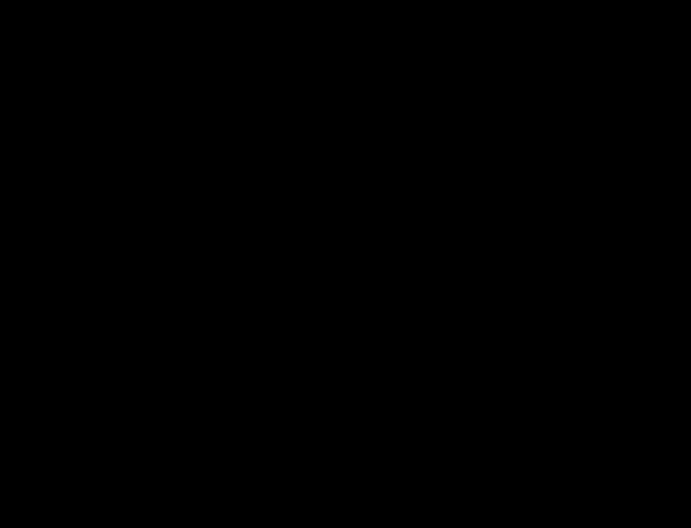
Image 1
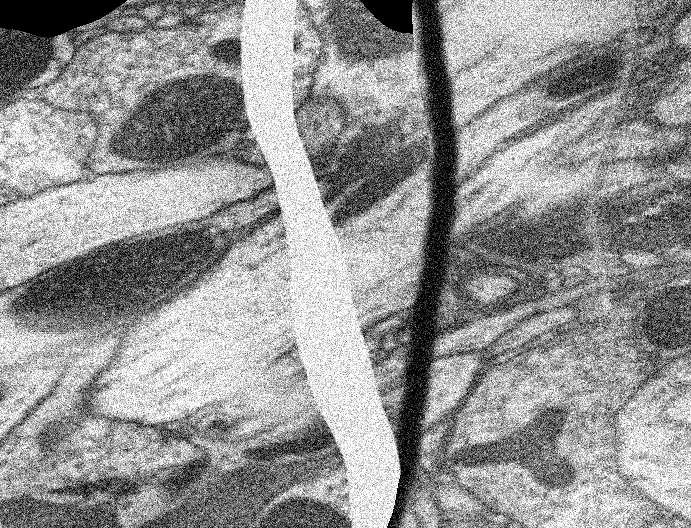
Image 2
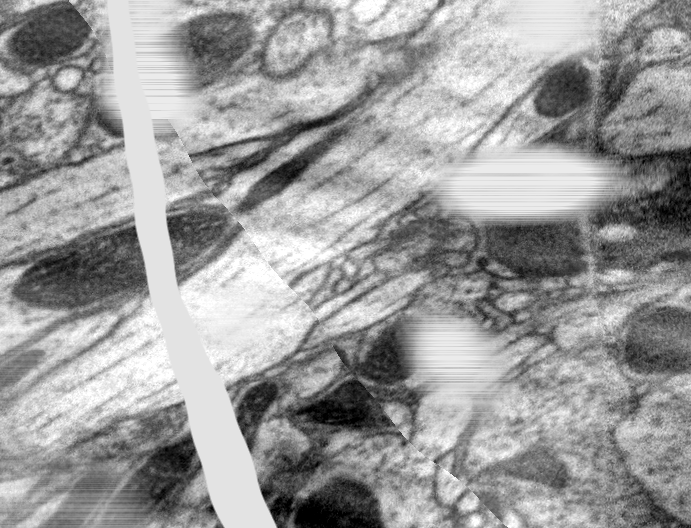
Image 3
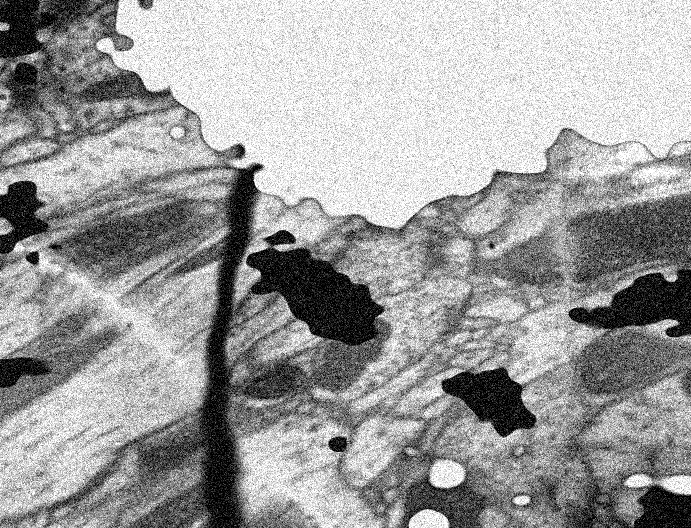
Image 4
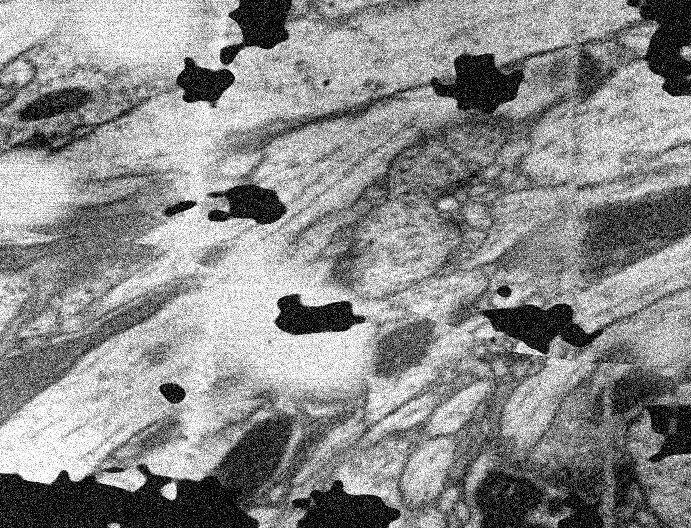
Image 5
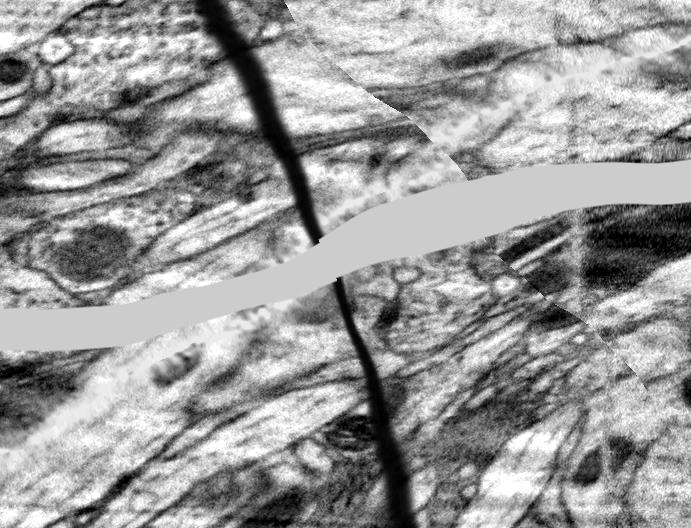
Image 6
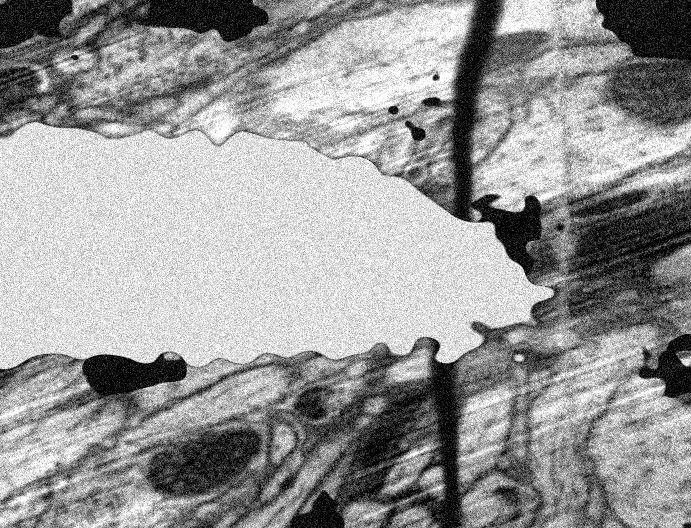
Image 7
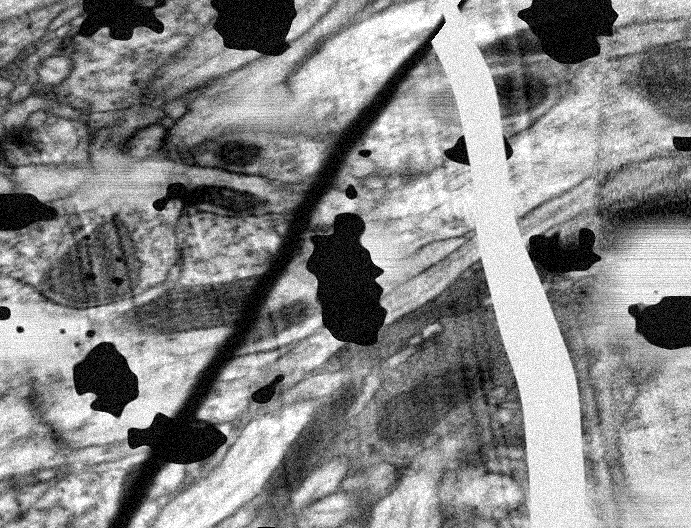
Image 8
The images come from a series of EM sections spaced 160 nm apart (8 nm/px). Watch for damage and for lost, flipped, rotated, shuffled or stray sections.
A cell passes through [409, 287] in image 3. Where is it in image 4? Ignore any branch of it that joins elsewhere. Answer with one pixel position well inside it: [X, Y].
[300, 335]

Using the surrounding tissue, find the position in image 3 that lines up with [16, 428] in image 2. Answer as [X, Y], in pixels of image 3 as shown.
[22, 410]

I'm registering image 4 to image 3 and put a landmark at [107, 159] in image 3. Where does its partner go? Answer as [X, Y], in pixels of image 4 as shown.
[124, 133]

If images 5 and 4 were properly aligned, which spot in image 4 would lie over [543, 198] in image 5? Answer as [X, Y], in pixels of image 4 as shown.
[532, 203]

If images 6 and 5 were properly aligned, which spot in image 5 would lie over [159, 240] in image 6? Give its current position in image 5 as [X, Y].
[159, 255]

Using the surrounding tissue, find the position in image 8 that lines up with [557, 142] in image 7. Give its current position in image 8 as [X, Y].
[591, 129]

